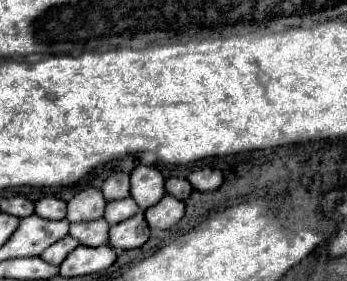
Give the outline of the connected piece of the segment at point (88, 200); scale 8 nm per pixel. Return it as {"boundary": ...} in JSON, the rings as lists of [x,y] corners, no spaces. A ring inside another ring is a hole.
{"boundary":[[[87,188],[73,196],[73,200],[67,204],[67,220],[69,222],[87,222],[97,220],[105,212],[105,198],[101,190]]]}

